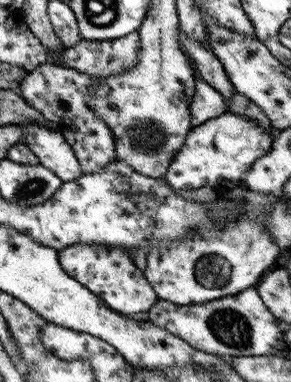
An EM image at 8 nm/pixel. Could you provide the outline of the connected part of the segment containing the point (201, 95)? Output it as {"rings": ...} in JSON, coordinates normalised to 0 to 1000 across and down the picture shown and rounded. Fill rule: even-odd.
{"rings":[[[684,199],[667,207],[667,246],[646,277],[660,332],[780,291],[770,254]]]}

